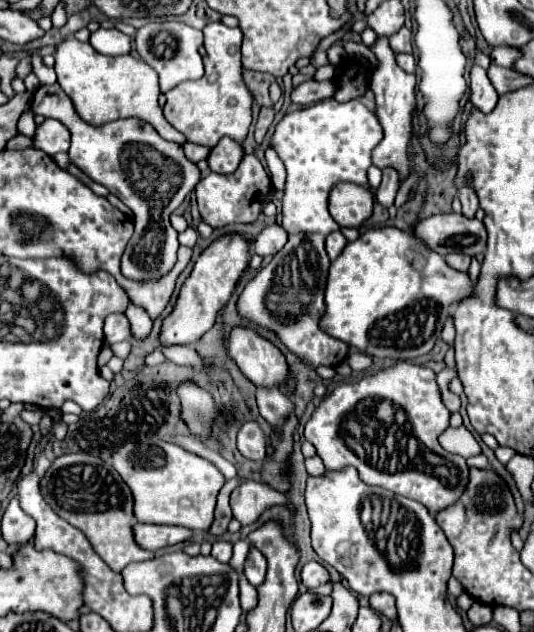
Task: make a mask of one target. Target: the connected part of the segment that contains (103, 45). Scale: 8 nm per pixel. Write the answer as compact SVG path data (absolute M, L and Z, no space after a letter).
M98 29L90 37L90 45L104 55L124 55L130 53L130 37L118 29Z

